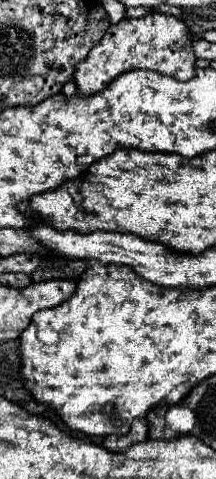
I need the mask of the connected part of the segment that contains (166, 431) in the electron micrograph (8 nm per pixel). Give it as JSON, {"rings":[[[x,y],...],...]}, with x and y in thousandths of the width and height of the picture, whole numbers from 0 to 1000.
{"rings":[[[773,846],[727,850],[690,858],[676,875],[690,887],[685,910],[713,919],[782,919],[796,914],[796,898],[782,894],[764,877],[764,864],[778,856]]]}

